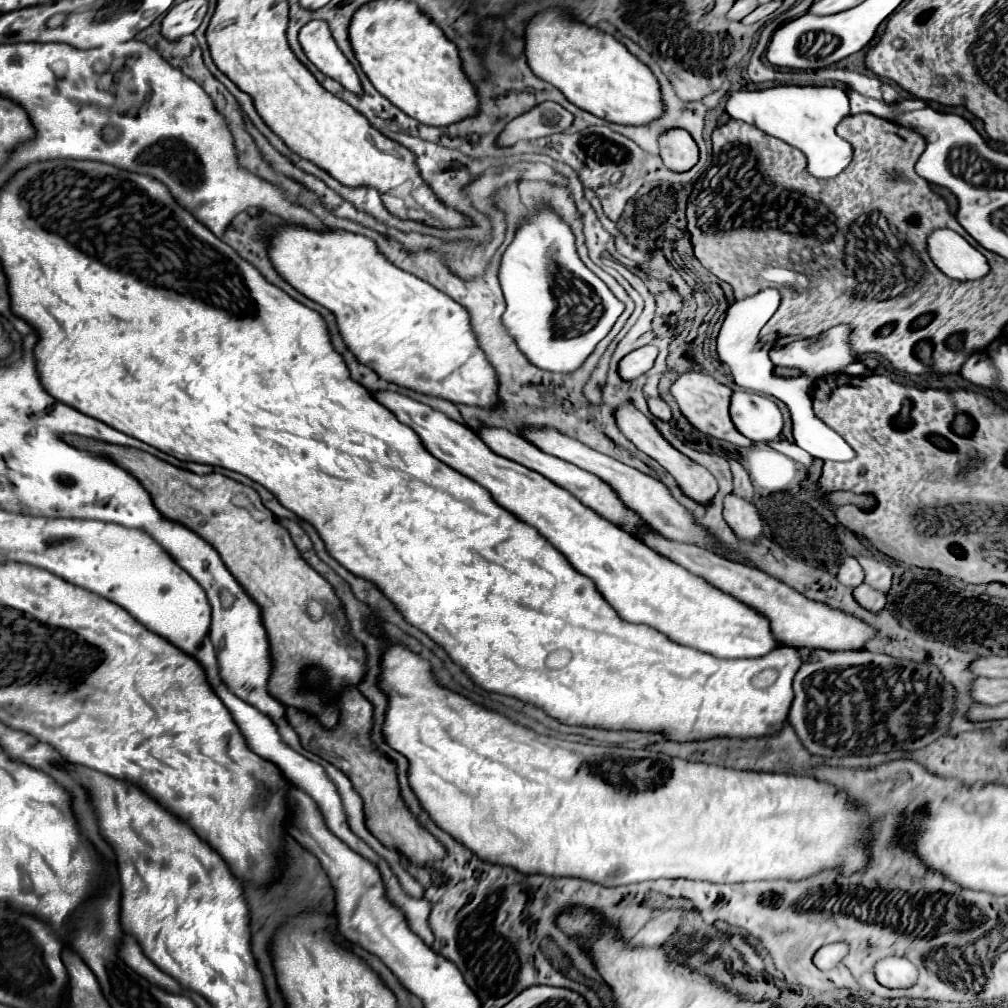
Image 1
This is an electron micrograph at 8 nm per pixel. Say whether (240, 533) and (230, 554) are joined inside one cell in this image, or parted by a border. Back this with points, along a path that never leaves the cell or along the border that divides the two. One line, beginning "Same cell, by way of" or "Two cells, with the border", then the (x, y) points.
Same cell, by way of (230, 542)

